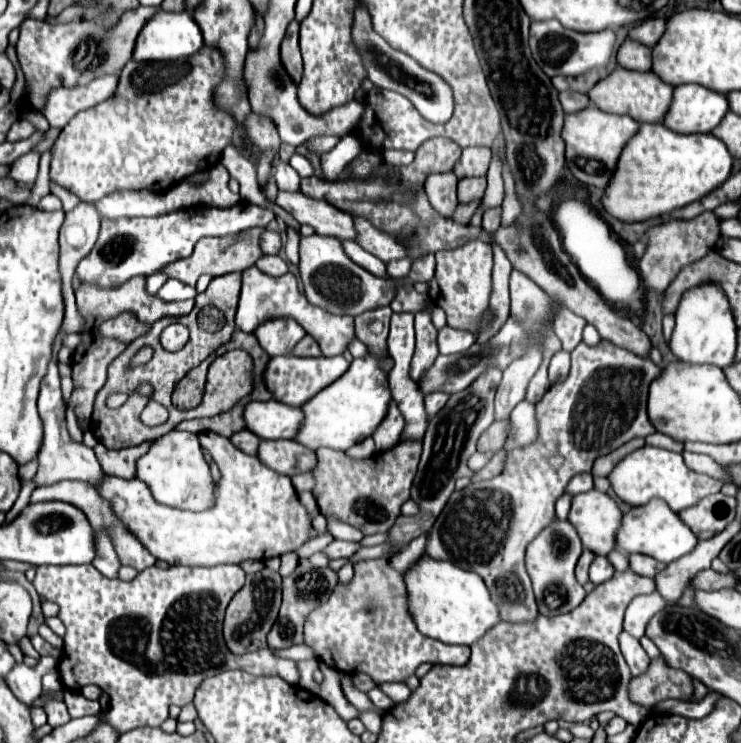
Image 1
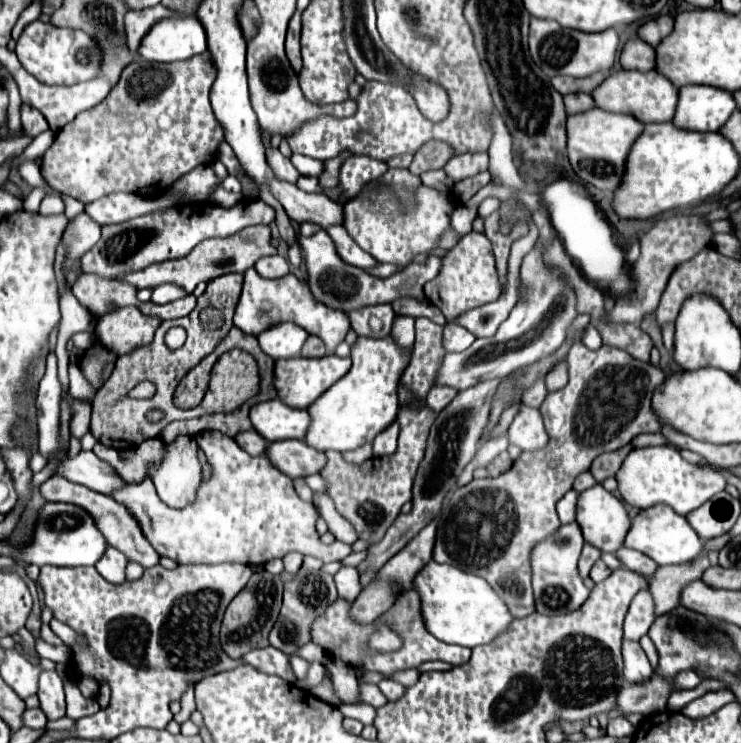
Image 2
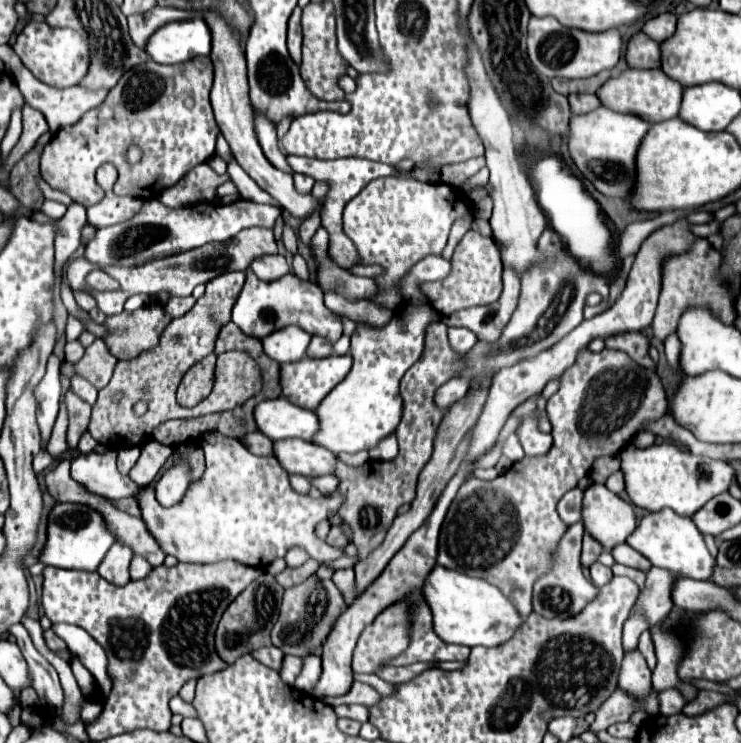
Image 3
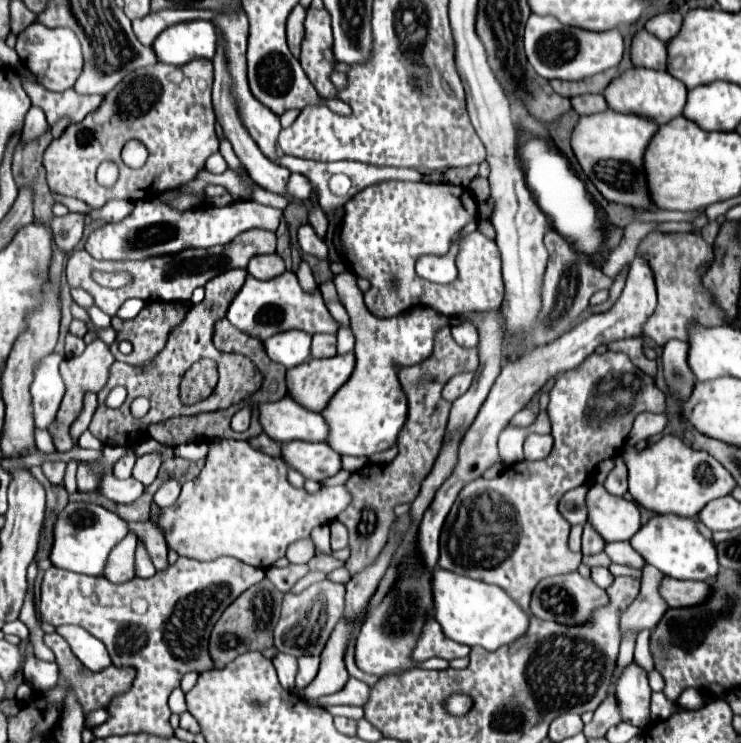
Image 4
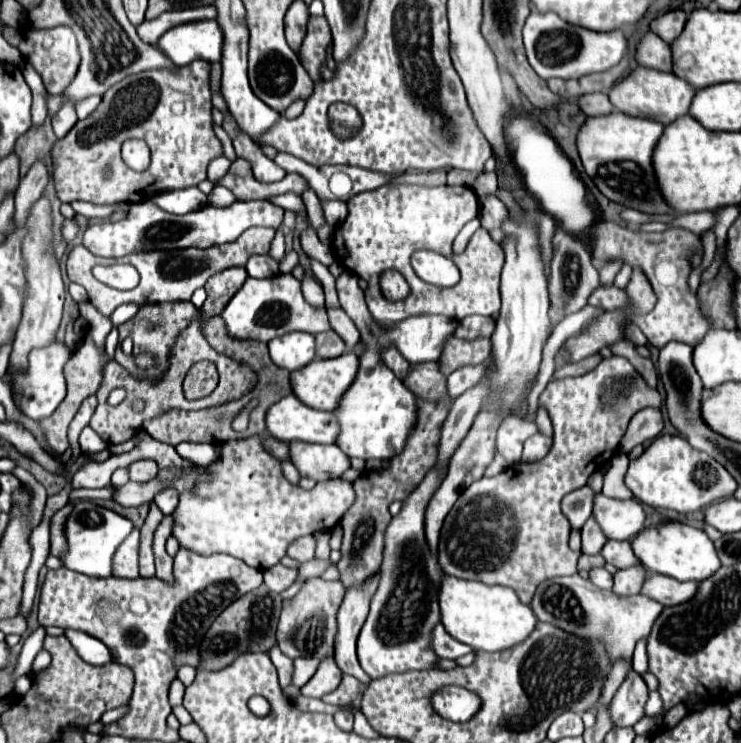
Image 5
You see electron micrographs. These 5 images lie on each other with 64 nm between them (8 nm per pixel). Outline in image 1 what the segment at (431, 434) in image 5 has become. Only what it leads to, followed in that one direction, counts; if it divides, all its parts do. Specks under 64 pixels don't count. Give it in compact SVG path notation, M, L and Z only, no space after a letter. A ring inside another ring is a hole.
M426 308L426 312L420 312L416 316L416 352L414 352L412 370L410 370L412 380L418 380L432 366L436 356L438 356L436 328L430 318L430 308ZM406 440L386 452L376 452L364 460L354 460L346 452L318 448L316 466L310 470L314 478L314 500L324 514L328 510L340 522L356 526L364 534L388 532L400 516L400 506L410 498L412 480L418 470L422 442Z

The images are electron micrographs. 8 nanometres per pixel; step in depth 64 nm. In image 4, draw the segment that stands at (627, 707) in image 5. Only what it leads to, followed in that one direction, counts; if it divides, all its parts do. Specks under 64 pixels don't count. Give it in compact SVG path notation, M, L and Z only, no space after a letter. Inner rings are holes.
M628 664L616 680L616 696L624 722L642 726L650 720L652 690L648 684L648 672L644 668L638 668L638 664Z

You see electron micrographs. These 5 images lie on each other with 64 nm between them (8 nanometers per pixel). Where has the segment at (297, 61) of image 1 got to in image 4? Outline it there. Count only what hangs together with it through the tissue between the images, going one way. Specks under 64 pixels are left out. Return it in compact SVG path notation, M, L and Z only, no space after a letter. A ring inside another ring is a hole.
M300 4L294 6L294 10L288 16L288 26L286 26L288 46L296 58L300 56L300 42L304 38L304 18L306 18L306 10Z

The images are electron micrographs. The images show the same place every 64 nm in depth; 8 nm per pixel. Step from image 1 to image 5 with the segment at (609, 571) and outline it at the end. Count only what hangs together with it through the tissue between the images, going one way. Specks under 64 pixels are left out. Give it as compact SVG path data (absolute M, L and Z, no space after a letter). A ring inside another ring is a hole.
M592 568L590 570L590 580L598 588L604 588L604 590L612 588L612 574L606 568Z

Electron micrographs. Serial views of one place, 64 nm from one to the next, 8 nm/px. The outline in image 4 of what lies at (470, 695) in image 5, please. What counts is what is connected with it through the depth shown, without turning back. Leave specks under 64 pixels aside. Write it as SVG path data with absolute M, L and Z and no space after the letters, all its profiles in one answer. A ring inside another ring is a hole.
M452 694L452 696L446 700L448 712L450 712L450 714L456 714L456 716L466 714L466 712L470 710L470 706L472 706L472 700L470 700L468 696L464 696L464 694Z

